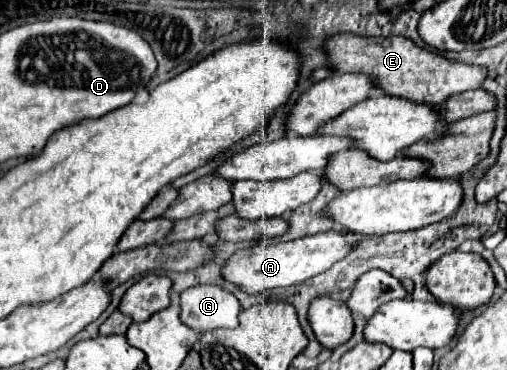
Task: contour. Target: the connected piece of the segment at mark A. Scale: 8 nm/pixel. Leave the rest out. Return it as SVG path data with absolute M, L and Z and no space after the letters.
M328 230L328 232L318 232L312 236L304 236L298 240L290 242L280 242L280 244L256 244L244 250L238 250L222 268L222 276L234 284L238 284L244 292L256 294L272 288L286 288L298 282L304 282L320 272L326 272L330 266L346 258L358 242L354 240L354 234L346 230Z

